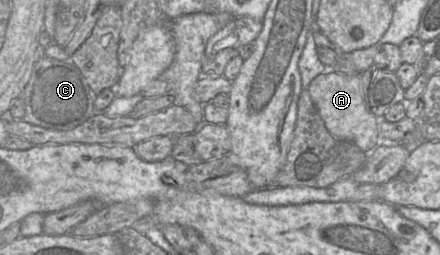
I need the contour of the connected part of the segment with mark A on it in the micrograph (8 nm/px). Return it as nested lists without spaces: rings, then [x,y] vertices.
[[[326,70],[311,81],[308,92],[318,114],[332,136],[354,143],[365,153],[370,153],[381,143],[378,133],[380,119],[370,112],[365,103],[360,75],[346,75]]]

